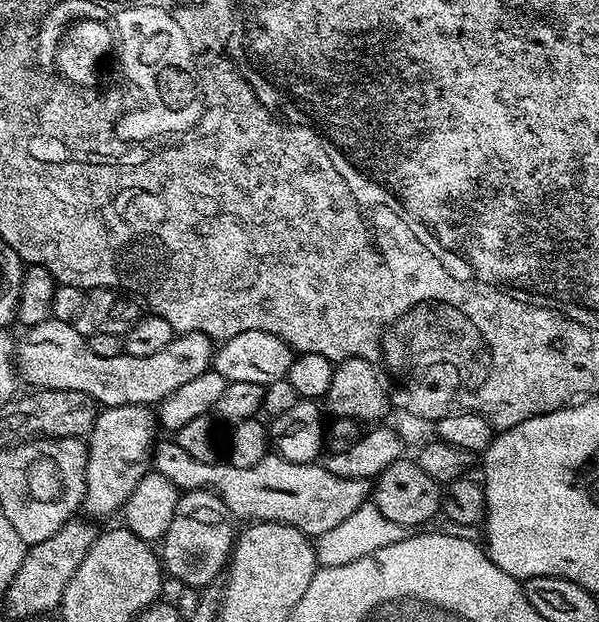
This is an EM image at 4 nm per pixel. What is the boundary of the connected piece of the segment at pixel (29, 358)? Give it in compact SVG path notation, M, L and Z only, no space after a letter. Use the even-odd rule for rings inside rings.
M53 317L35 327L25 328L24 334L26 336L22 340L19 338L16 343L16 371L25 382L27 379L31 383L31 388L88 393L88 397L92 397L95 403L103 408L126 405L150 407L161 404L163 399L180 389L180 385L185 385L205 371L211 370L216 350L215 344L204 333L187 331L175 334L173 341L164 345L164 349L150 354L149 357L132 357L125 353L116 357L99 357L98 354L92 353L89 338L80 334L73 323L65 323Z

